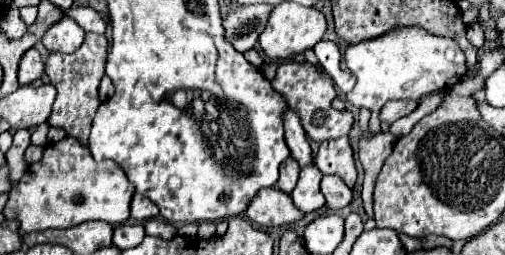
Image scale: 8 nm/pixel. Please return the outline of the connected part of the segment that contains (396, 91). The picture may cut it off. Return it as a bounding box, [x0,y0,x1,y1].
[345,27,465,139]

